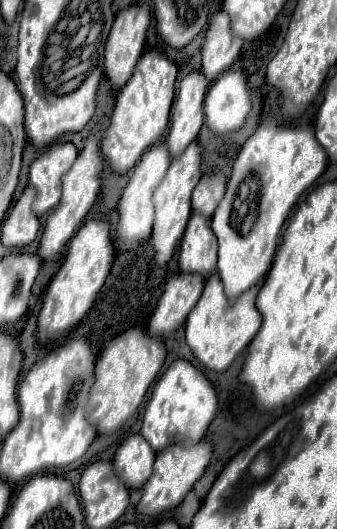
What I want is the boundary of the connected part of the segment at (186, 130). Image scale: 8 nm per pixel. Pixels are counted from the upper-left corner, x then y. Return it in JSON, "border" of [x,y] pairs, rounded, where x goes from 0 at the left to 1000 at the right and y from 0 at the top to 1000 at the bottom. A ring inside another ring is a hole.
{"border":[[[596,132],[561,136],[525,174],[525,189],[507,212],[507,242],[496,253],[496,276],[507,299],[525,299],[561,268],[573,268],[602,234],[602,185],[620,166],[620,155]]]}

